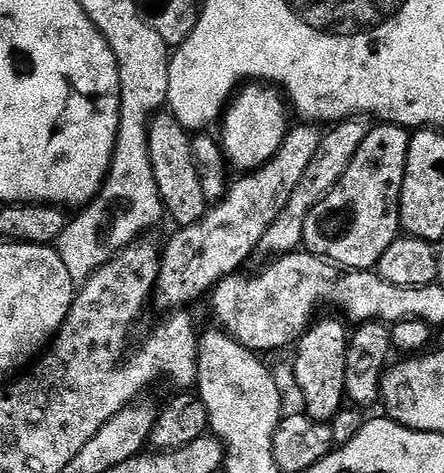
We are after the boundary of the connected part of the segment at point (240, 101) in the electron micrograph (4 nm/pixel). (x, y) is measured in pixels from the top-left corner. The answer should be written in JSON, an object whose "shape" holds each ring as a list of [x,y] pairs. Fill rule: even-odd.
{"shape":[[[267,85],[244,86],[228,102],[221,116],[220,131],[217,131],[217,142],[226,166],[239,171],[237,173],[250,173],[266,165],[288,133],[287,111],[289,115],[288,104],[278,90]]]}

